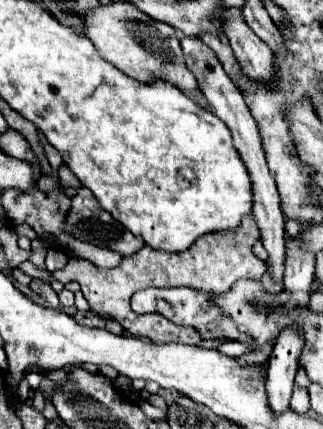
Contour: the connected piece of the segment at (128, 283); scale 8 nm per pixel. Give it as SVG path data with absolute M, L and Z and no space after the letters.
M245 217L241 227L227 233L207 233L207 237L201 237L191 245L191 249L183 253L167 253L167 251L155 251L149 245L145 245L139 253L131 257L123 257L117 267L111 269L99 269L97 265L91 265L87 259L71 259L65 269L53 271L51 279L68 282L77 281L81 285L81 293L87 299L89 307L93 311L103 311L109 317L117 319L125 331L129 331L135 337L151 339L153 343L185 343L185 345L201 345L203 337L197 333L197 329L175 325L159 313L140 314L131 311L131 295L137 289L147 287L191 287L195 291L207 293L207 295L223 295L231 291L231 287L239 279L255 279L261 281L266 272L264 261L255 257L252 252L253 243L259 239L259 229L255 225L253 217Z

